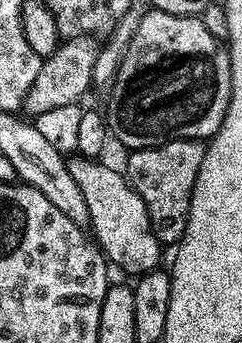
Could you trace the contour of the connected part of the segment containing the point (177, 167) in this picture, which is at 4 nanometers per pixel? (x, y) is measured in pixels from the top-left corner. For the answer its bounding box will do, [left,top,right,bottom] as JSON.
[124,140,206,246]

